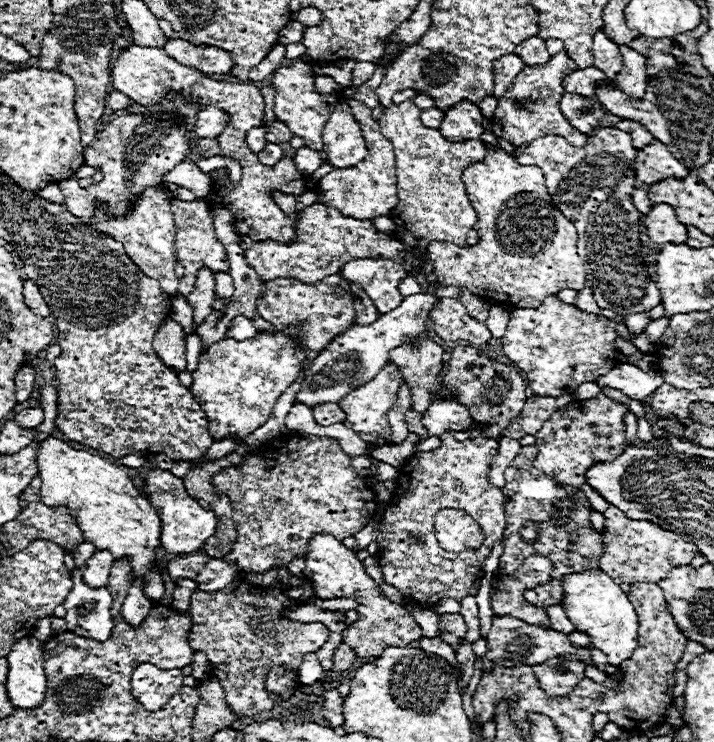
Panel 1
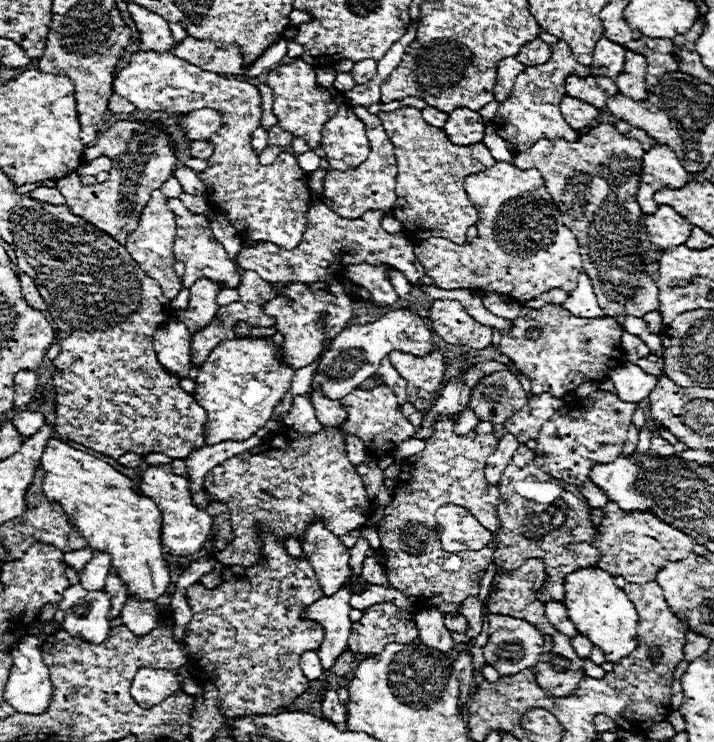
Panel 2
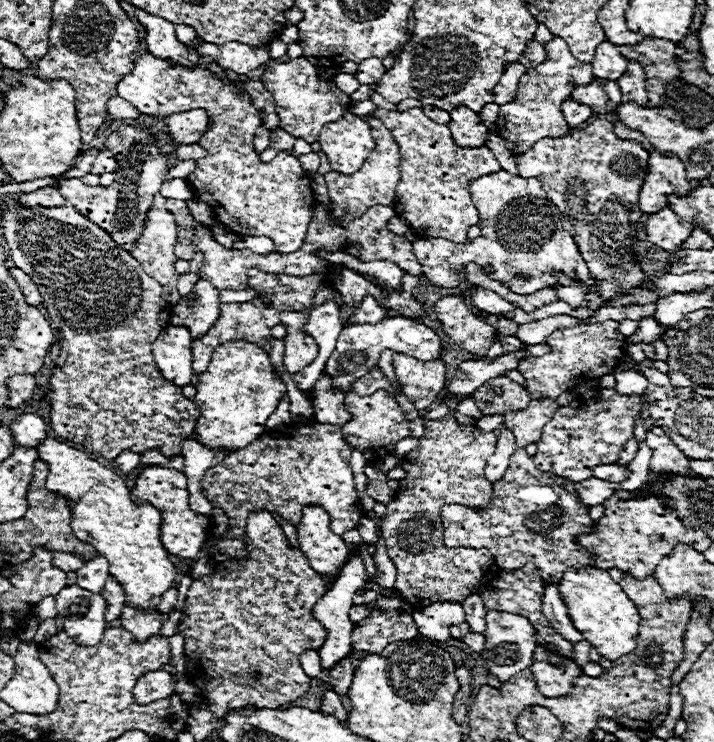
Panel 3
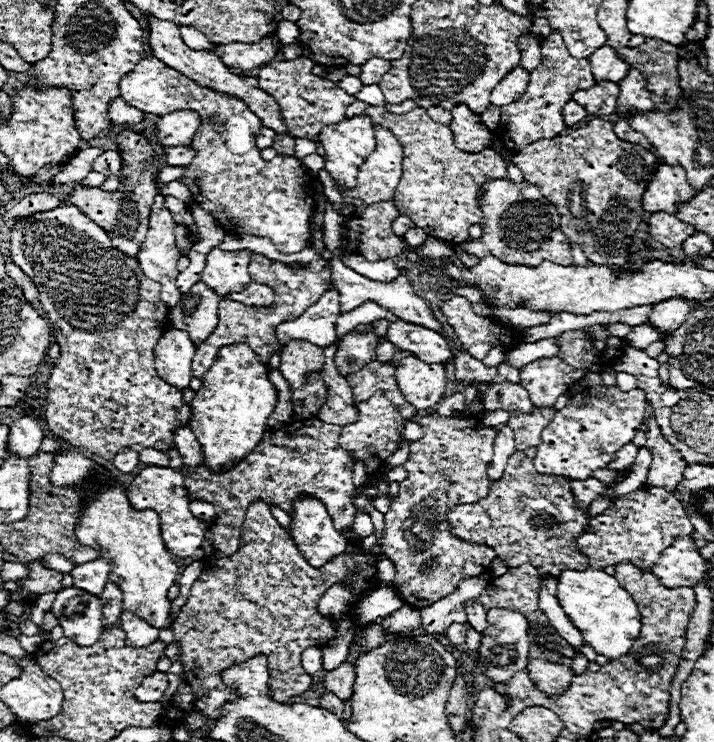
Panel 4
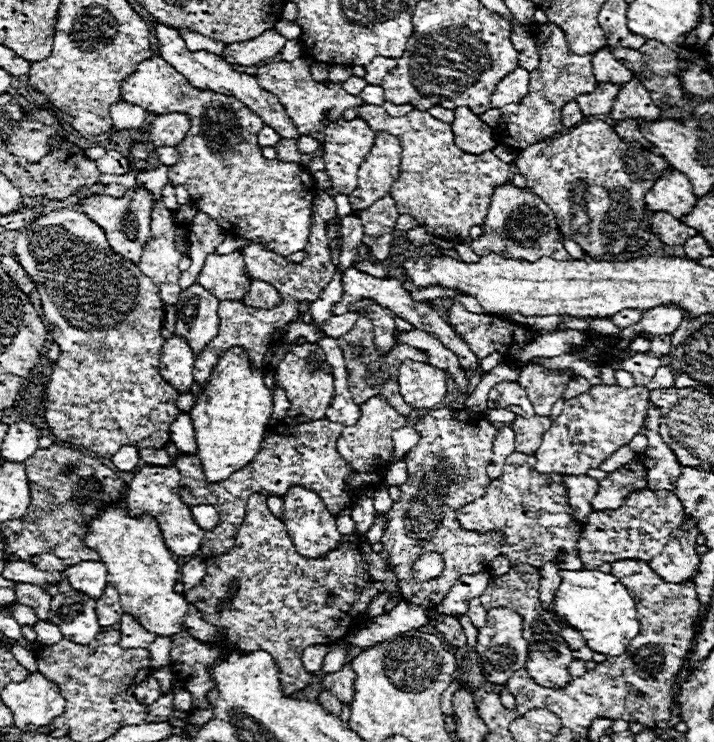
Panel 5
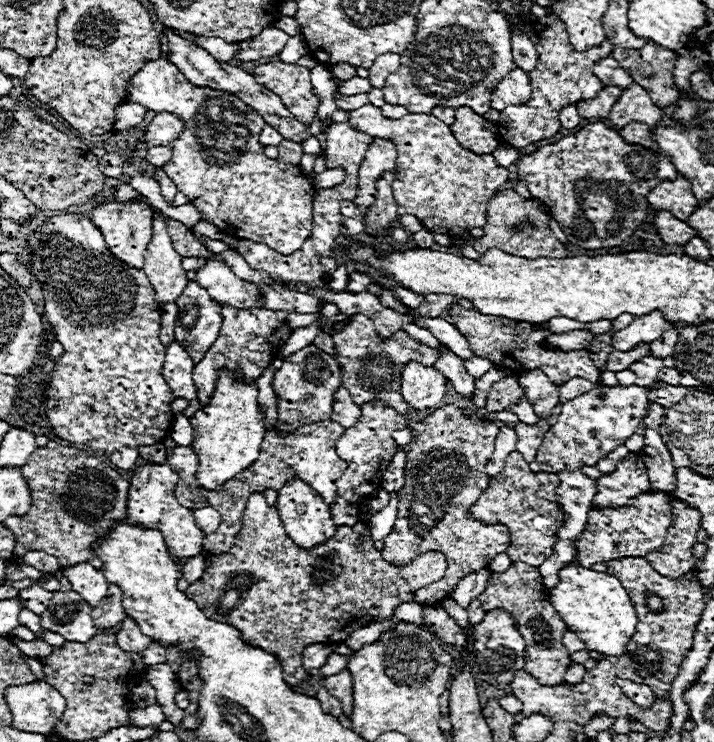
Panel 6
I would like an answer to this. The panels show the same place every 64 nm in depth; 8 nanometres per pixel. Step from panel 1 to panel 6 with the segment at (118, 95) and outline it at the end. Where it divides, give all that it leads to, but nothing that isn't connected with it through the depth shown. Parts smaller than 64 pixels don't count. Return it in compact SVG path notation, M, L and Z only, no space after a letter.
M122 102L116 106L116 124L114 130L130 130L136 128L146 116L146 110L132 102Z

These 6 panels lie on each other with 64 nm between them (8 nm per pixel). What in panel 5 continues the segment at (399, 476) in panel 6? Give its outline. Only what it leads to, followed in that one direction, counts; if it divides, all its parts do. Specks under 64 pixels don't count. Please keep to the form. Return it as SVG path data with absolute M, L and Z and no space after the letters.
M396 462L388 468L388 472L384 474L384 486L400 486L408 480L408 472L406 472L406 464L404 462Z

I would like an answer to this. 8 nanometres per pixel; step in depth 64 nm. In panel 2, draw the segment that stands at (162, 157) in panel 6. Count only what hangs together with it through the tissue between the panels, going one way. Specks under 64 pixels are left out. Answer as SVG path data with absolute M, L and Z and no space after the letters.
M198 140L198 142L190 142L190 154L196 156L196 158L210 158L214 154L212 150L212 144L206 142L206 140Z

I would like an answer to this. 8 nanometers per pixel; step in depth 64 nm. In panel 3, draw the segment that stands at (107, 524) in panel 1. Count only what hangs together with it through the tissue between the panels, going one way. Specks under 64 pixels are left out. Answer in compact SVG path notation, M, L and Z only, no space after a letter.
M44 438L40 458L48 462L50 468L46 490L64 496L70 502L74 534L88 542L98 554L108 556L110 574L124 584L130 606L156 610L162 594L176 578L176 568L160 542L160 512L148 502L136 504L126 482L110 466L104 466L54 438Z

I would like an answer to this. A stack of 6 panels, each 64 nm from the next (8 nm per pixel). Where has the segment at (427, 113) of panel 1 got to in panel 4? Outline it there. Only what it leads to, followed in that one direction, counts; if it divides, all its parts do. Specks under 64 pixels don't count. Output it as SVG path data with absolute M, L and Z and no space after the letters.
M430 106L428 108L428 116L432 116L432 120L440 122L440 124L450 124L452 122L452 112L440 106Z

